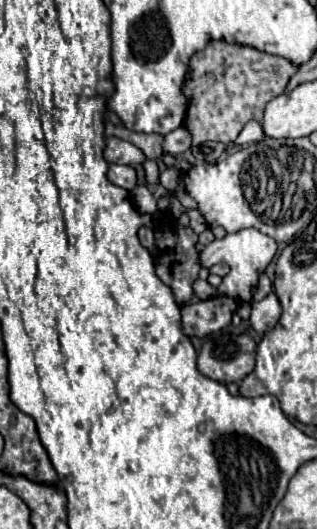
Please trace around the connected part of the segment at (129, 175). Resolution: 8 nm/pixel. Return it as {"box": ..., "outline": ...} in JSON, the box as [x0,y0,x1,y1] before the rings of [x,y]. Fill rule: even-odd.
{"box":[108,163,136,191],"outline":[[[112,163],[108,167],[108,179],[110,179],[110,183],[114,183],[122,189],[128,189],[128,191],[132,191],[136,187],[136,171],[130,165]]]}

